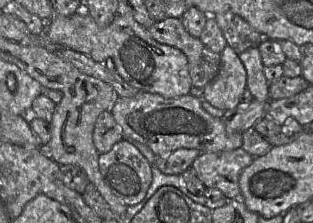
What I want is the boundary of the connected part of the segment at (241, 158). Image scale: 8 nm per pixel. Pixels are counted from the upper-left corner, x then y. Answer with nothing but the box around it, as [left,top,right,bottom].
[191,149,253,200]

